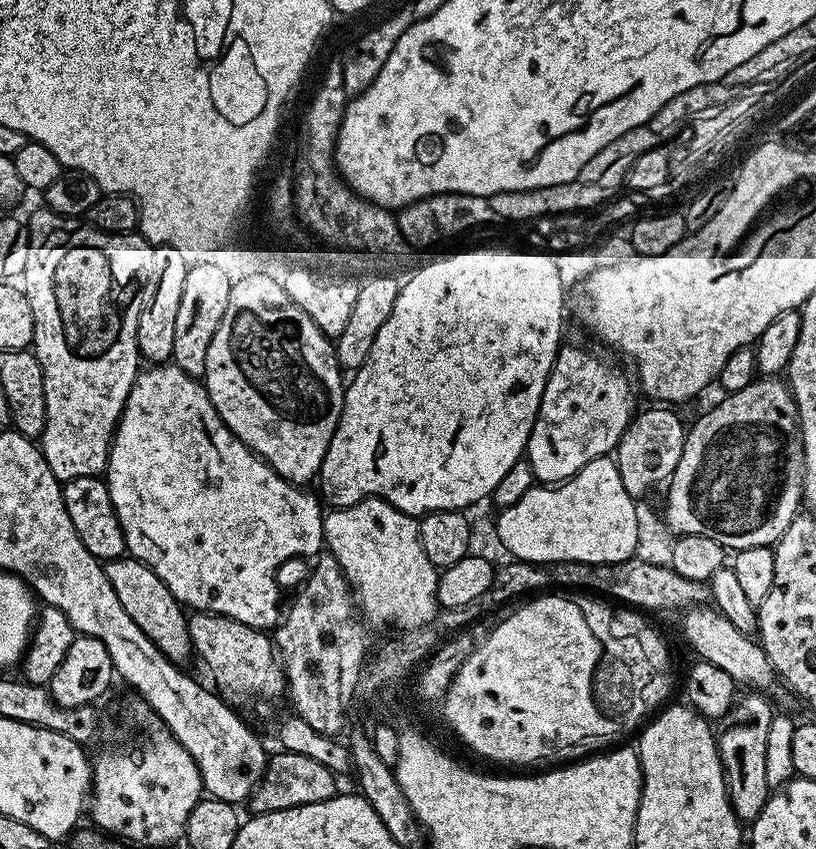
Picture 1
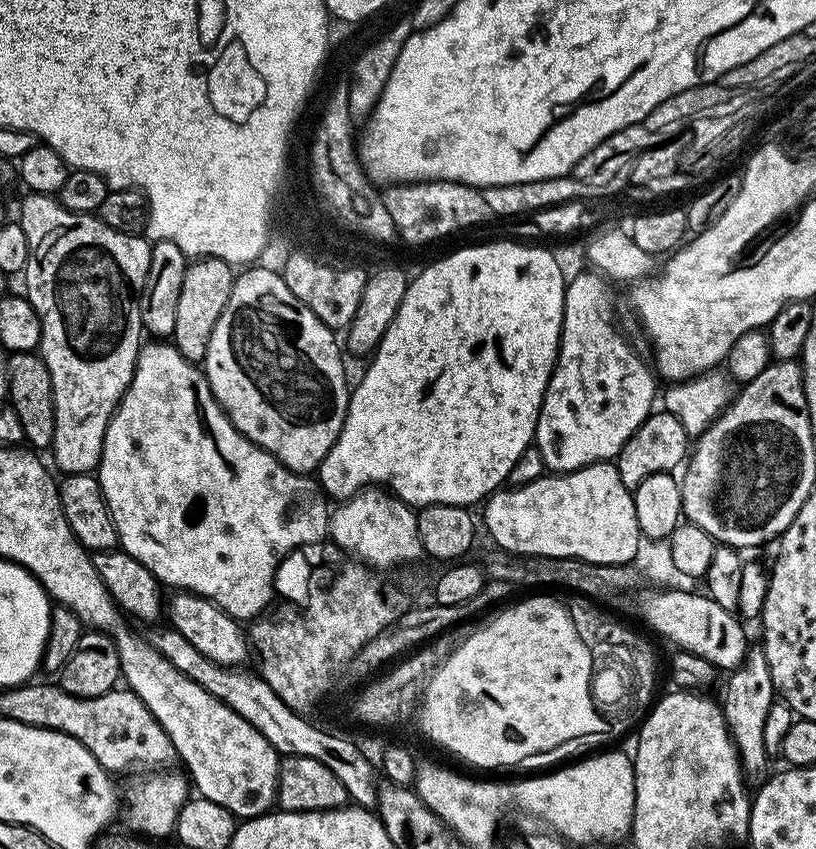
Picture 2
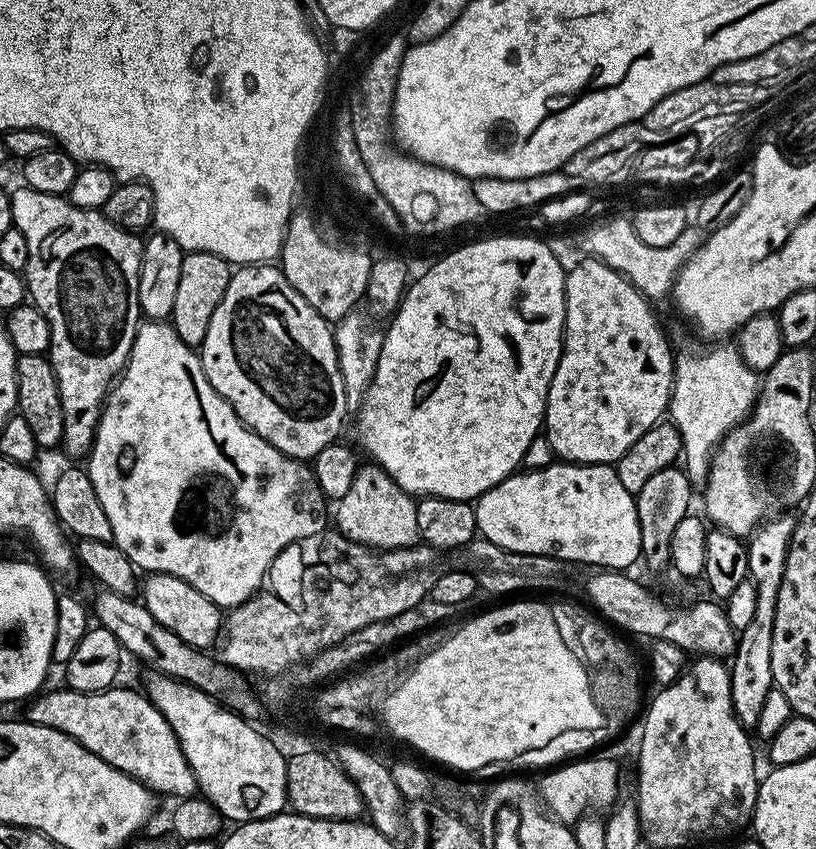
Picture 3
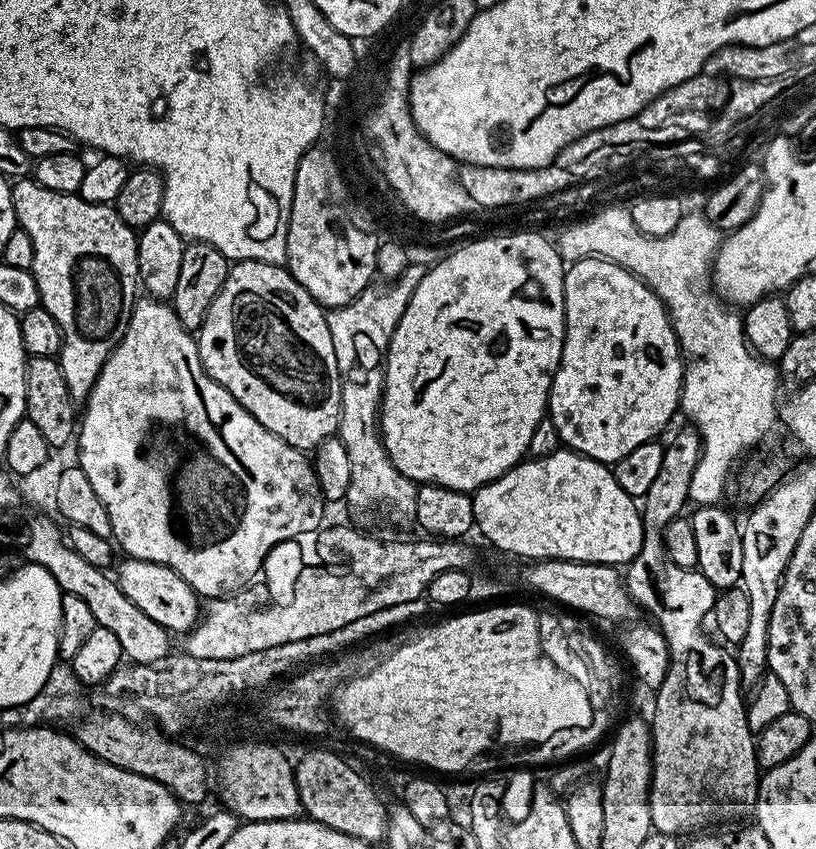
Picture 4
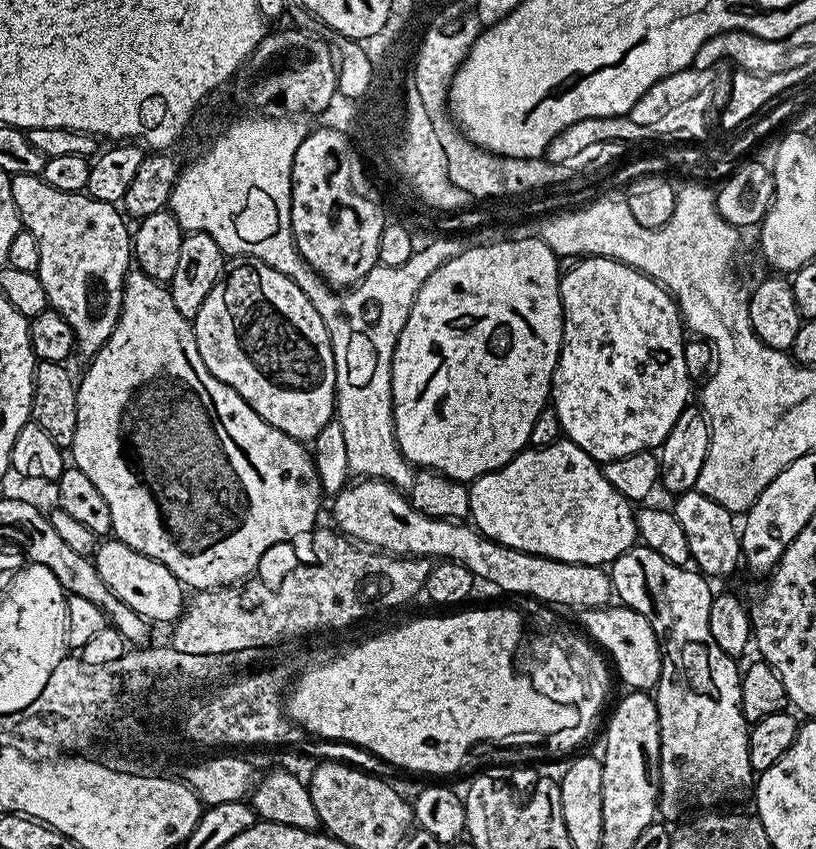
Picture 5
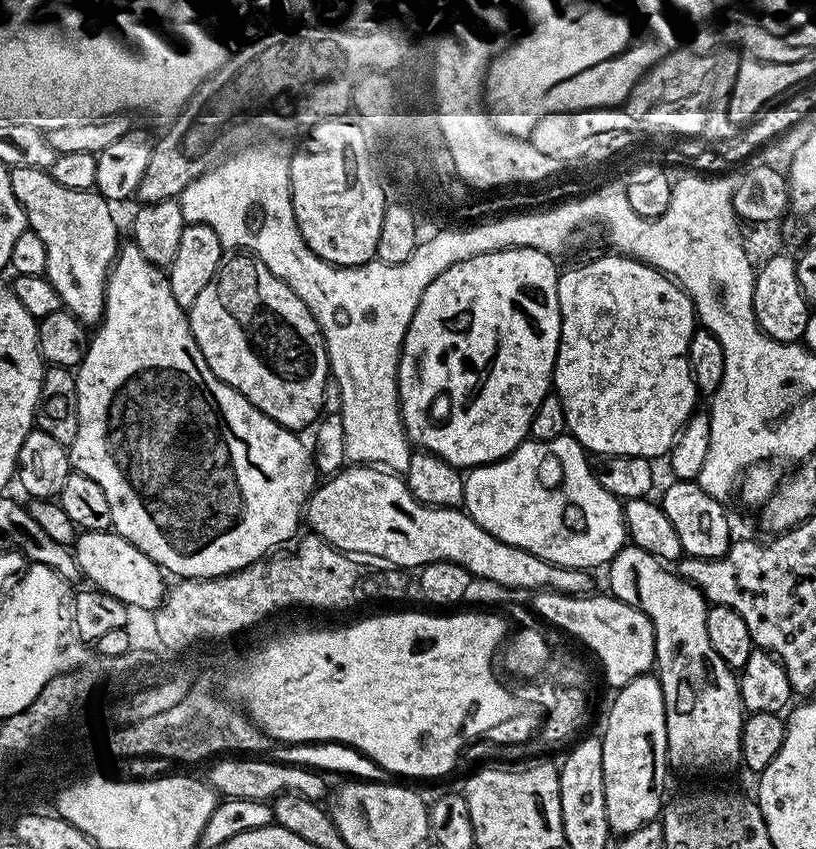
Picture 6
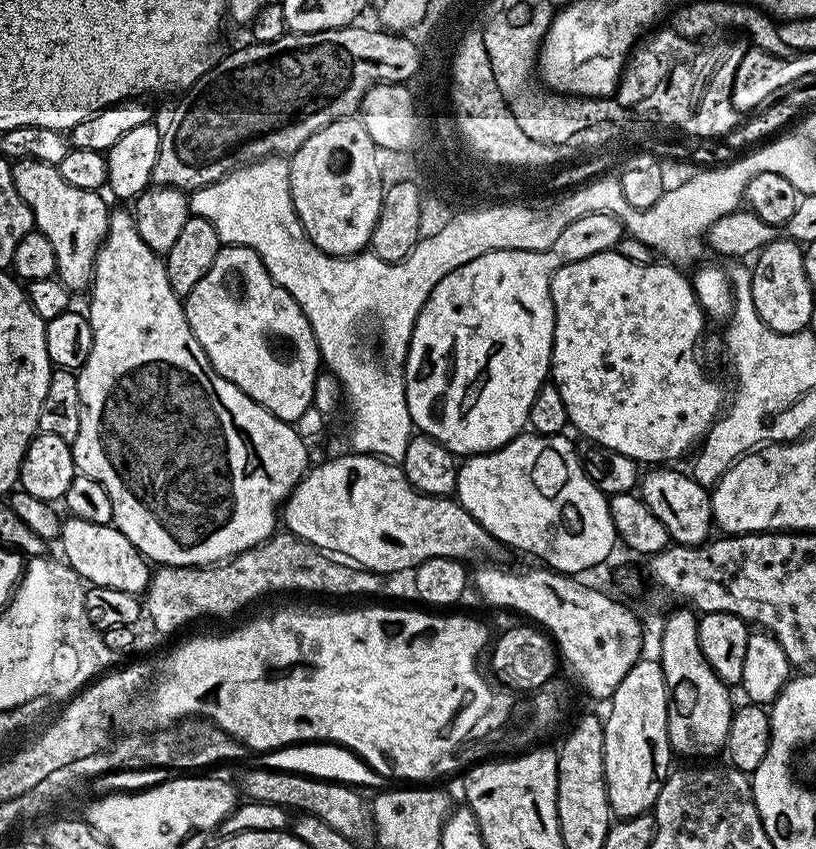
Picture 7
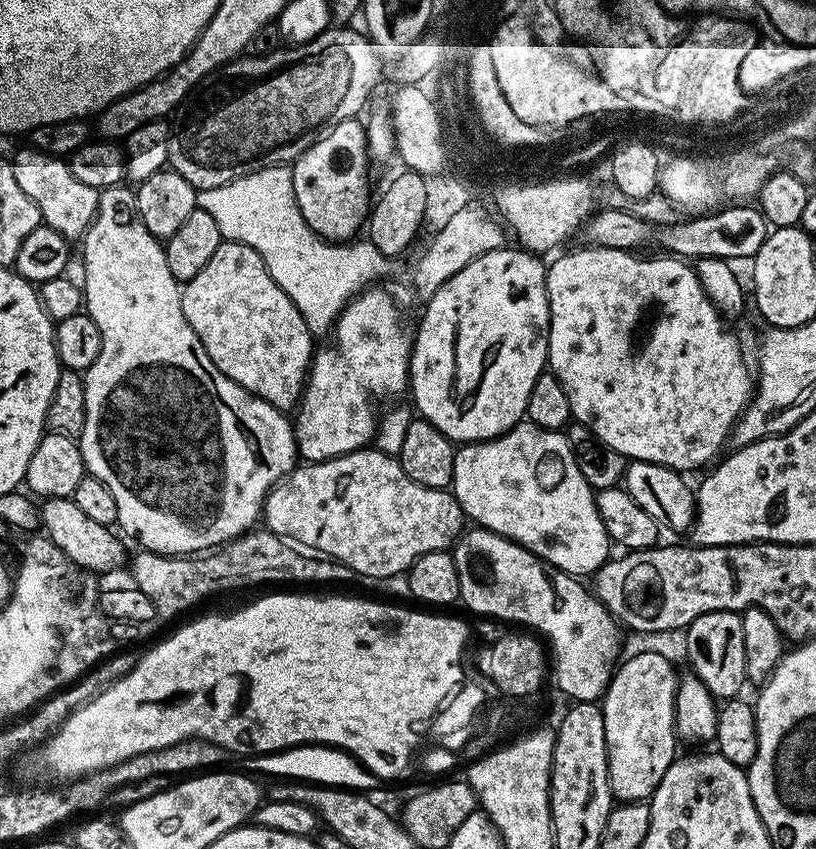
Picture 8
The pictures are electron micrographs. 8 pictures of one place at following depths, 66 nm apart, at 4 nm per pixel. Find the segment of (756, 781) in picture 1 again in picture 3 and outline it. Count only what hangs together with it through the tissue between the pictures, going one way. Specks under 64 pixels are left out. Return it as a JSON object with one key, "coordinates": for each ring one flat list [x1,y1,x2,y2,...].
{"coordinates":[[781,514,764,521,751,536,747,537,748,577,758,590,758,602,754,605,754,618,746,630,738,633,736,650,730,657,730,694,734,702,734,714,745,728,755,729,766,703,766,694,772,689,770,670,770,646,774,646,774,614,778,606,778,590,782,586,782,574,786,570,788,547,796,520]]}

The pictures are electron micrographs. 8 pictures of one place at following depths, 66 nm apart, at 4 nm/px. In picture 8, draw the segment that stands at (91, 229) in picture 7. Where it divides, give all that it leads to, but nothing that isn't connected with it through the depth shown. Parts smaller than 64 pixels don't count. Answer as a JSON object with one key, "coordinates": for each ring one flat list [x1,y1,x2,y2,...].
{"coordinates":[[25,146,10,157,10,163,14,179,18,181,18,186,22,186,22,194,26,194,26,198,30,198,34,206,38,206,43,223,58,230,58,234,62,234,70,242,79,241,88,233,92,219,96,217,100,192,74,178,74,170,67,159]]}

